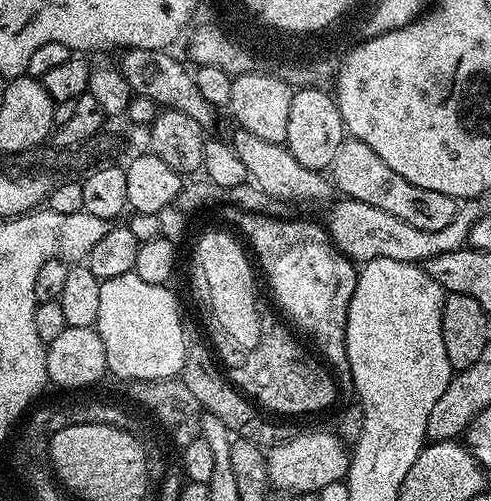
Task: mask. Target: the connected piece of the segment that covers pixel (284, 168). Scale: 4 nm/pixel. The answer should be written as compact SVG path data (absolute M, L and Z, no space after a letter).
M239 128L233 129L230 135L230 141L234 152L238 152L238 160L246 164L246 172L249 179L262 192L266 192L268 197L277 203L300 202L305 198L308 202L328 202L333 201L334 187L327 177L321 171L302 168L298 160L288 150L287 146L279 142L270 140L261 140L254 136L254 132L246 132Z

